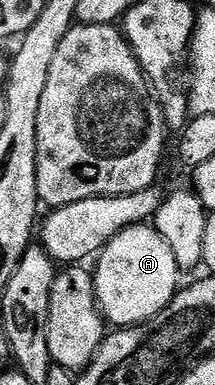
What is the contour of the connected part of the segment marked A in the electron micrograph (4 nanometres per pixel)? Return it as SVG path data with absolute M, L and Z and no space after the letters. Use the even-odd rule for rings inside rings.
M152 225L123 229L106 245L96 260L93 276L96 306L102 316L117 329L144 325L173 300L179 290L179 268L175 253Z

